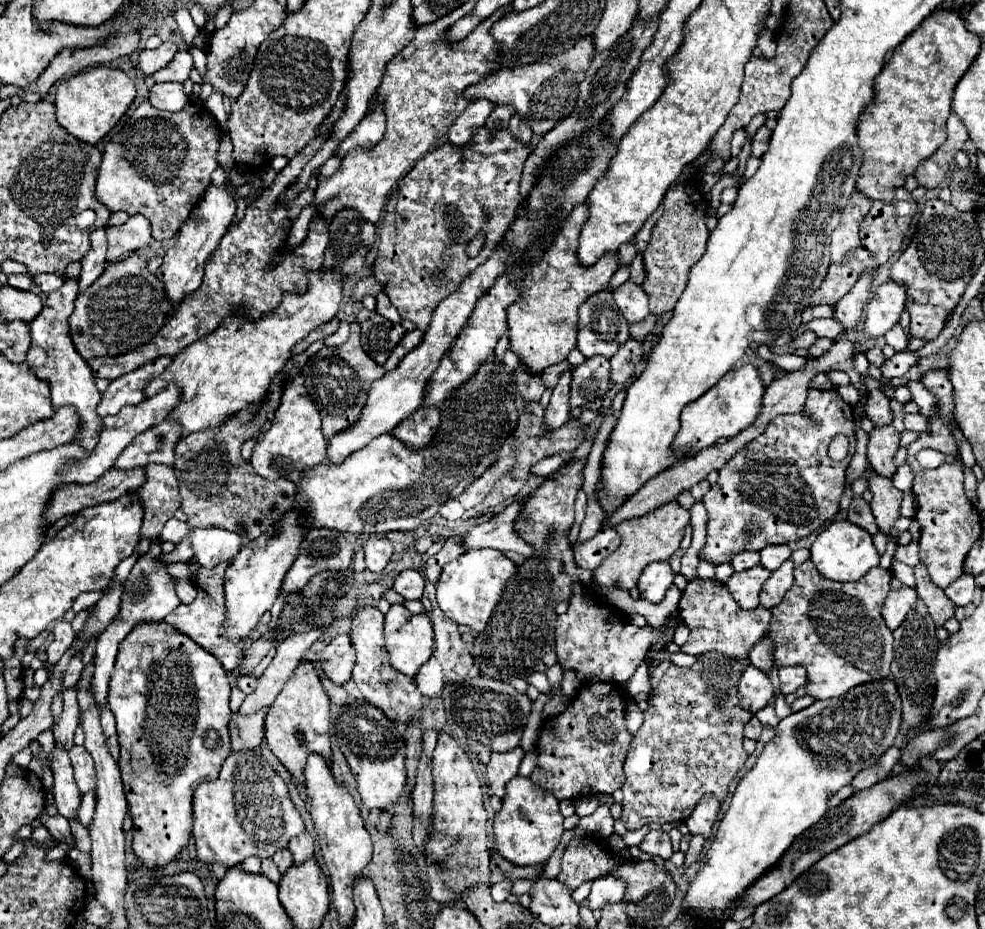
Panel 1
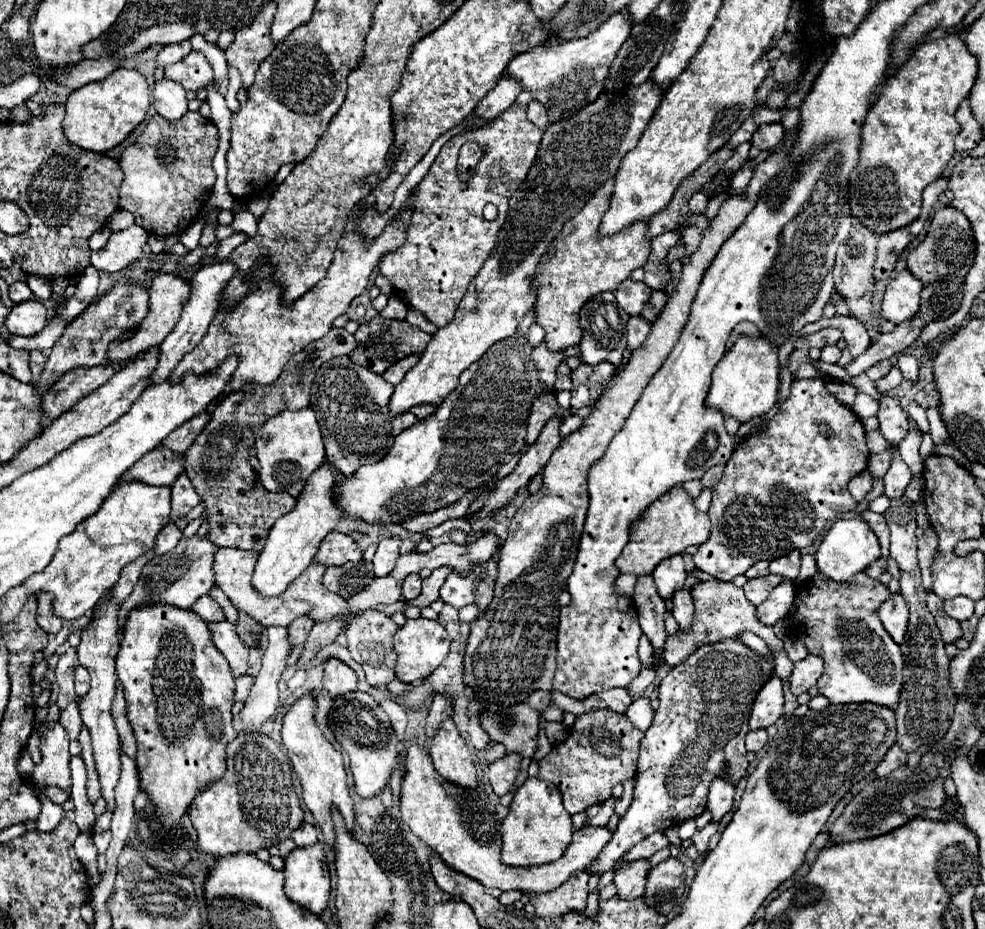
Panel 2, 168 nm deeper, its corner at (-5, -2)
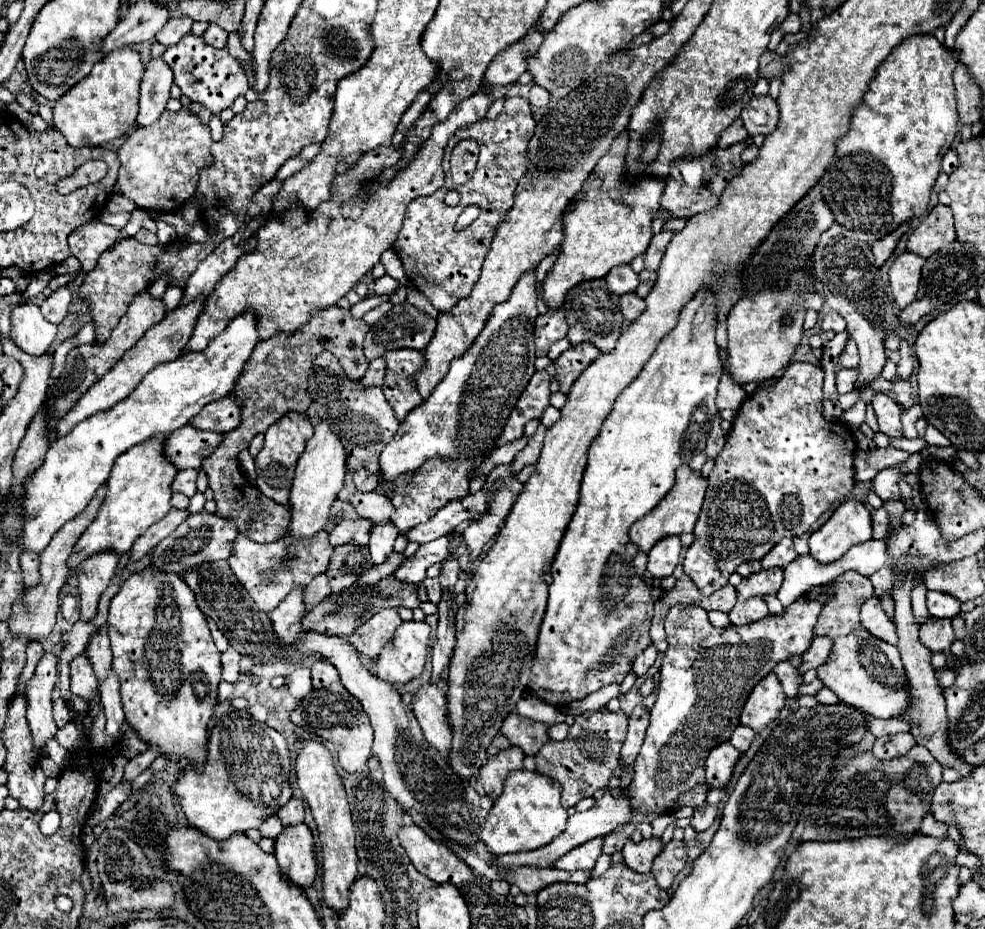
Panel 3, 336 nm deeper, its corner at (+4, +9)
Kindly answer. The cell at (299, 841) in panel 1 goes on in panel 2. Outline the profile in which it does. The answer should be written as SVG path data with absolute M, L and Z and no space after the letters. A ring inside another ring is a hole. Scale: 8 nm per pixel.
M303 822L297 830L291 832L291 838L293 838L293 842L297 846L311 846L311 844L317 842L317 830L315 830L313 824Z

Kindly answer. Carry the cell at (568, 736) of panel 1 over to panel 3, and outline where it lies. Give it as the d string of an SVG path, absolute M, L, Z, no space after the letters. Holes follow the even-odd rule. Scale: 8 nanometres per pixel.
M606 707L598 711L586 711L576 715L574 725L564 741L548 741L540 753L534 755L536 771L556 779L562 785L562 805L564 809L574 807L580 799L592 797L598 789L604 789L612 771L618 767L620 747L624 743L624 733L628 729L628 715L622 711L608 711Z

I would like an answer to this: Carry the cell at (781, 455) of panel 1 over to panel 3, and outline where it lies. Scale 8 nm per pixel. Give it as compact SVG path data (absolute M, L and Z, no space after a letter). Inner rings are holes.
M796 361L770 391L754 393L742 403L728 431L726 445L708 477L704 507L694 527L694 543L688 547L682 561L686 575L702 593L714 593L724 587L740 563L762 559L780 539L804 535L834 501L844 501L852 493L856 485L852 469L856 441L844 421L828 421L824 417L822 379L824 371L820 365Z

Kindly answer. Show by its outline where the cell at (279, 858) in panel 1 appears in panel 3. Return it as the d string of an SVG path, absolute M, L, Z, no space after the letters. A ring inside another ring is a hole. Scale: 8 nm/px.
M274 815L274 817L268 817L262 825L260 825L260 833L262 833L262 837L270 837L270 839L274 839L274 837L278 837L280 833L282 833L282 823L280 823L280 819Z

